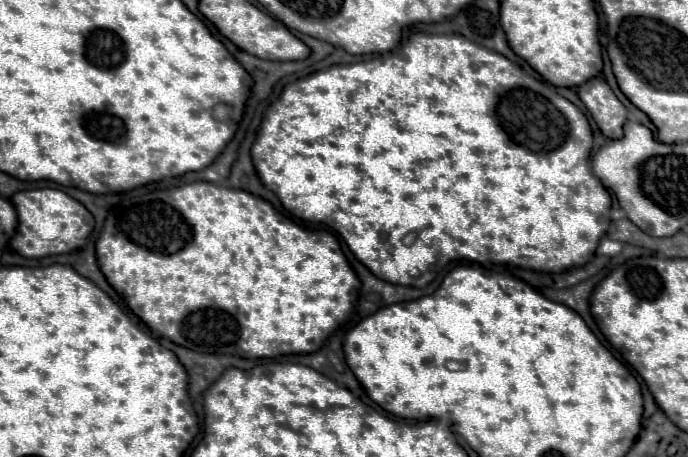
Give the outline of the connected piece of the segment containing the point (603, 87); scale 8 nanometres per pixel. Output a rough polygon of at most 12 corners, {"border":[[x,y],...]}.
{"border":[[602,77],[578,97],[610,139],[622,137],[626,107]]}

